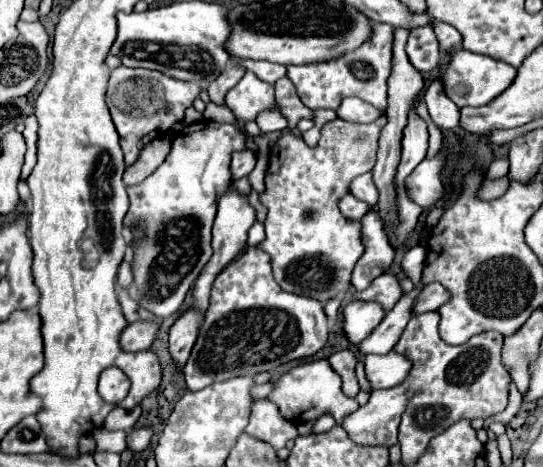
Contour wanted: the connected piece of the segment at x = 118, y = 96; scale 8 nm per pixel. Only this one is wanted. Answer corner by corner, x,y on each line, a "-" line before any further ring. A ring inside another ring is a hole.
119,66
111,72
107,88
107,106
113,124
121,136
121,148
125,154
125,166
133,166
141,150
159,136
157,128
171,128
175,122
183,120
183,112
199,96
199,84
173,80
161,72
145,68
125,68

